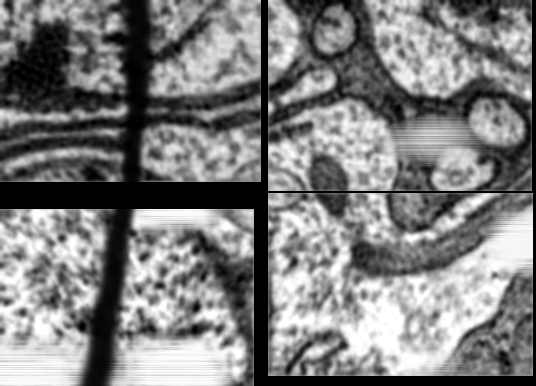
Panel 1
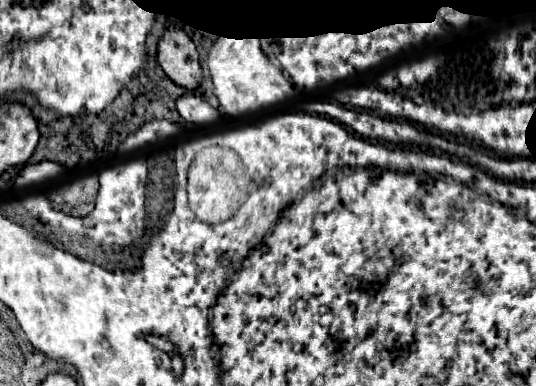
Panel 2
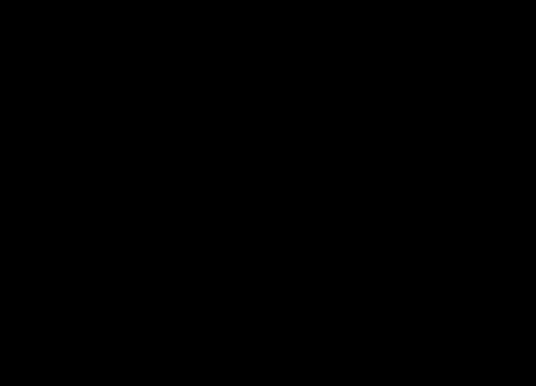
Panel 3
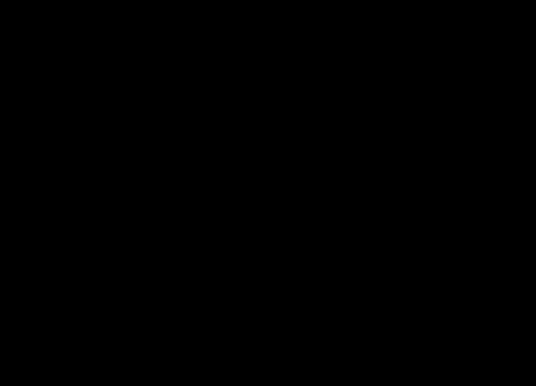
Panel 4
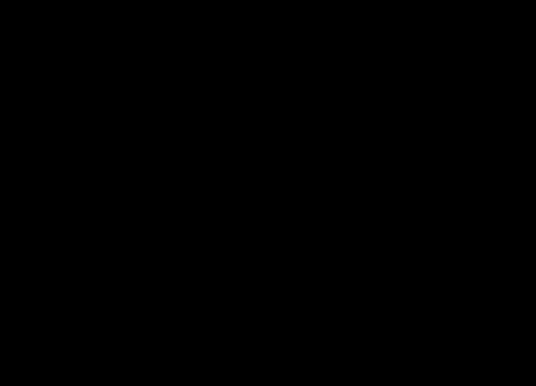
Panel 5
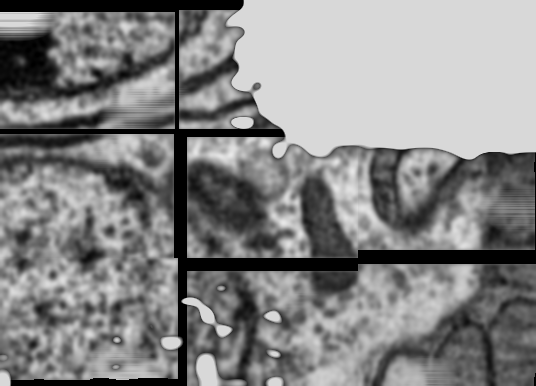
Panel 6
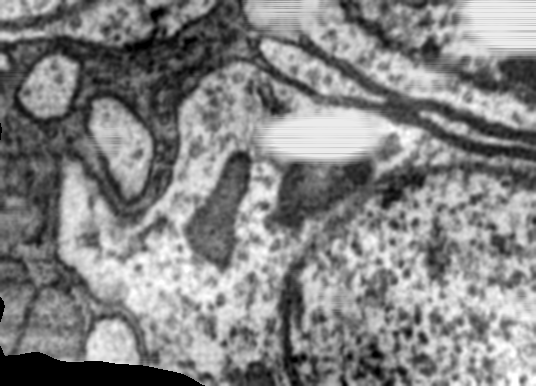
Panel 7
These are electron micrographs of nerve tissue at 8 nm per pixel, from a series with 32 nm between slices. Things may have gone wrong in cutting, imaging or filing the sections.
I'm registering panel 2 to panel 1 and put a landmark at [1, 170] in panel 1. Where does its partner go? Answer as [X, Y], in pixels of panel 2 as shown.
[510, 194]

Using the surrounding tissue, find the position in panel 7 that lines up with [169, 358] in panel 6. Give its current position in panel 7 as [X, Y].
[345, 363]

